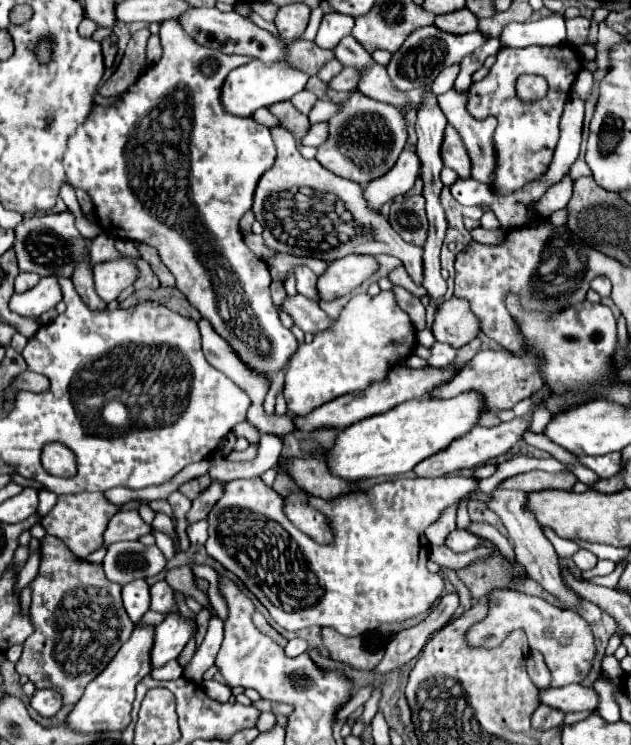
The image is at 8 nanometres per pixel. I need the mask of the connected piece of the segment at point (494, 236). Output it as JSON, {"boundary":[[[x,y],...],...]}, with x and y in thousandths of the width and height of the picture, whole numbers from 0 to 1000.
{"boundary":[[[764,303],[745,309],[748,322],[761,325],[761,328],[792,328],[792,322],[799,322],[799,309],[770,309]]]}

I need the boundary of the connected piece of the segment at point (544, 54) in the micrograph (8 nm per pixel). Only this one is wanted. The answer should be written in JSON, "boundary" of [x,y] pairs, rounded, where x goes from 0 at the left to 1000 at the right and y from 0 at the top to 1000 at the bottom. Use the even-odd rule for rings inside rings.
{"boundary":[[[891,59],[891,62],[837,62],[837,64],[796,64],[789,70],[789,81],[786,86],[777,91],[777,99],[761,107],[751,110],[745,115],[742,123],[742,150],[764,161],[770,156],[783,156],[789,161],[786,169],[786,180],[783,180],[783,193],[786,193],[786,244],[783,252],[792,260],[808,260],[821,252],[827,252],[830,247],[843,244],[846,239],[853,239],[856,234],[865,231],[868,220],[875,217],[875,207],[878,199],[884,193],[884,183],[887,183],[887,156],[894,150],[894,140],[906,123],[906,113],[916,102],[916,97],[922,94],[922,75],[916,72],[916,64],[906,59]],[[834,97],[834,99],[853,99],[859,105],[865,105],[868,110],[868,123],[862,132],[846,134],[846,137],[830,137],[821,132],[818,126],[818,105]]]}

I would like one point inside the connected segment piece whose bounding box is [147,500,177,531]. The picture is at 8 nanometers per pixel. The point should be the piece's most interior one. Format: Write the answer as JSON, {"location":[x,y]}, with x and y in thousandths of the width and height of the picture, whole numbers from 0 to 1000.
{"location":[247,678]}

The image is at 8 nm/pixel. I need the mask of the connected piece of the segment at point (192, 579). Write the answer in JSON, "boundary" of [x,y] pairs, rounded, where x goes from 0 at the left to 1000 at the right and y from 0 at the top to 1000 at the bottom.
{"boundary":[[[285,760],[285,762],[266,765],[263,781],[266,781],[276,792],[282,792],[282,795],[288,795],[288,797],[295,797],[295,800],[307,800],[320,813],[326,813],[326,816],[333,813],[330,800],[326,800],[317,789],[311,789],[311,773],[307,773],[307,768],[304,768],[298,760]]]}

